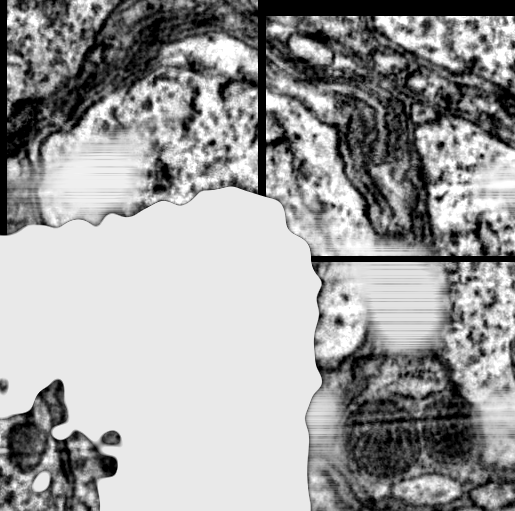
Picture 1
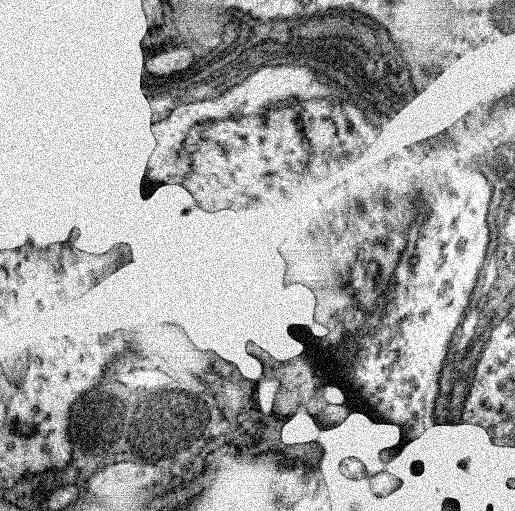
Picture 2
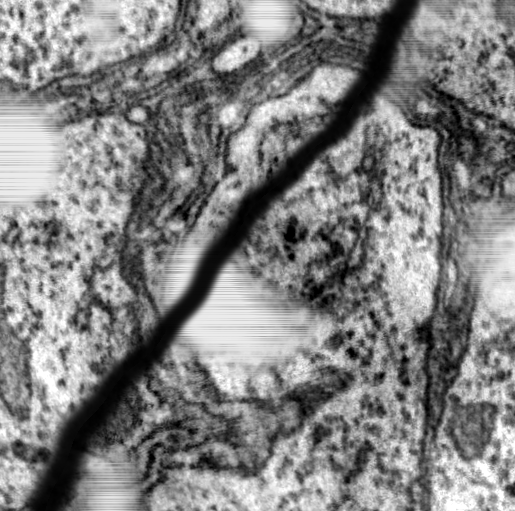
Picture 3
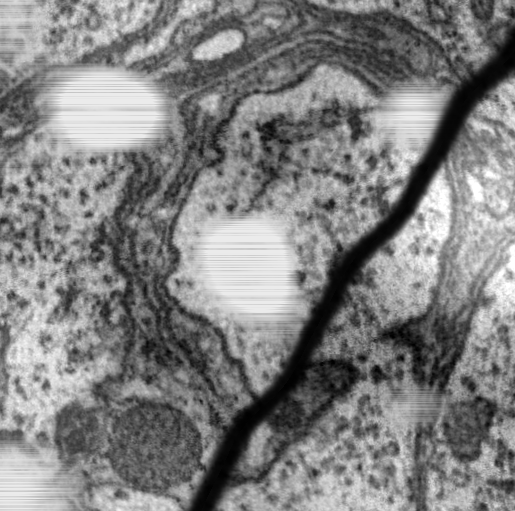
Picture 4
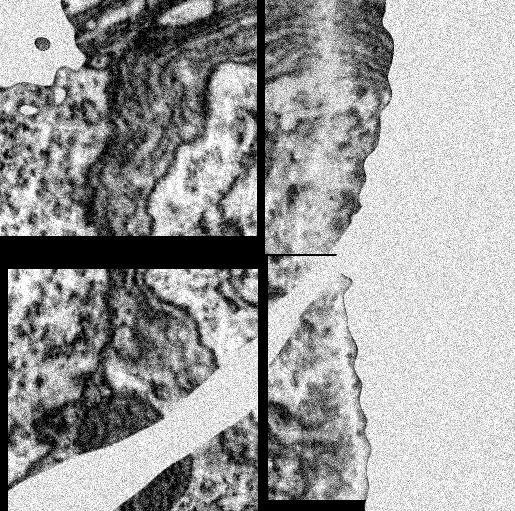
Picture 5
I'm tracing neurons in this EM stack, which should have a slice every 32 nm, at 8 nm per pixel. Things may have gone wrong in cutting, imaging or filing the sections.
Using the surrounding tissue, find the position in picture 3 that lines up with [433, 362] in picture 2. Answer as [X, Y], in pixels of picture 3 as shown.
[424, 310]

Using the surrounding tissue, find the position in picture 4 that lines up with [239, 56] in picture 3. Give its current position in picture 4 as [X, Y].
[223, 45]

